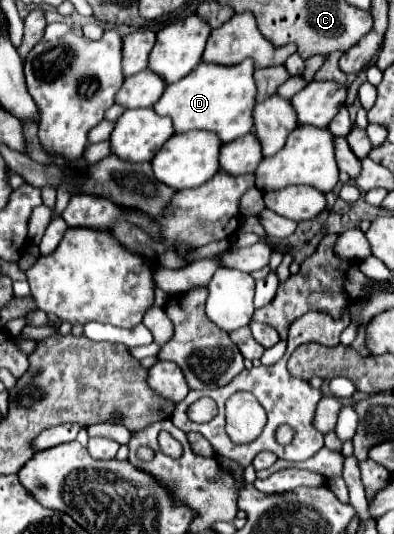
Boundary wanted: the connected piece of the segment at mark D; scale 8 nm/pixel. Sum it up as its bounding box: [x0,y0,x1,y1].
[153,59,255,143]

